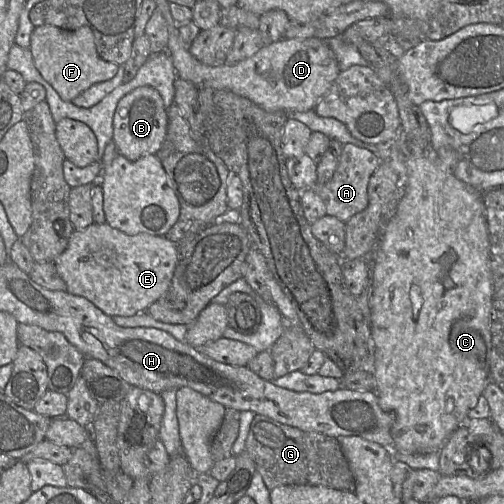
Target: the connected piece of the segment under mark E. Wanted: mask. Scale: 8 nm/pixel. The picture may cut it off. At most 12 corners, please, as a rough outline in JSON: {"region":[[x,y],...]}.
{"region":[[107,223],[74,230],[53,264],[114,317],[168,290],[178,244]]}

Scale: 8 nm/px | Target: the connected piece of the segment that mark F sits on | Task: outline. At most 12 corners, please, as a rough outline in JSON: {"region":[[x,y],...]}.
{"region":[[87,26],[34,28],[34,64],[64,101],[112,79]]}

